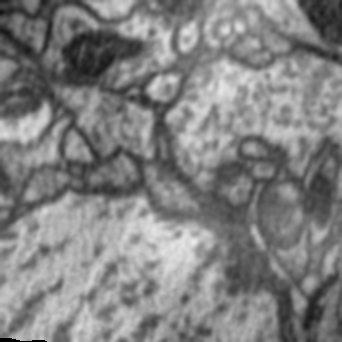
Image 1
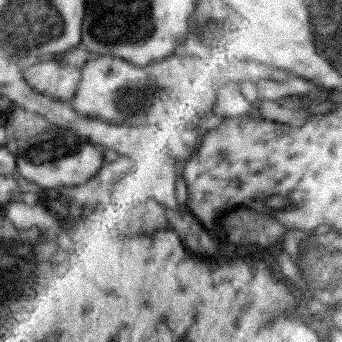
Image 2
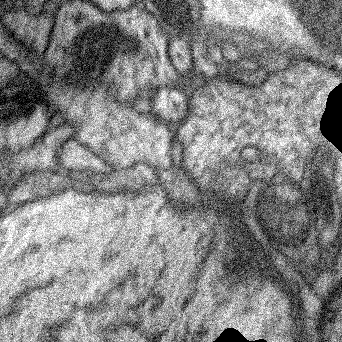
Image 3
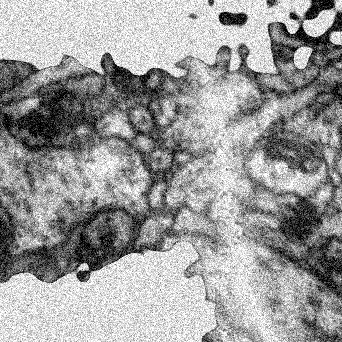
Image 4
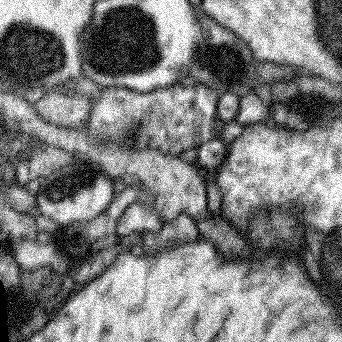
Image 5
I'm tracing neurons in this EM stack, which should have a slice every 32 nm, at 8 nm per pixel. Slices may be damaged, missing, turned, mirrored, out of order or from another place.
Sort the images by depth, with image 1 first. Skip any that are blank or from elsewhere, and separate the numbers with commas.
1, 3, 2, 5, 4

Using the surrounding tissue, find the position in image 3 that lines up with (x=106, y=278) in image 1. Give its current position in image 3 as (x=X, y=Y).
(x=109, y=295)

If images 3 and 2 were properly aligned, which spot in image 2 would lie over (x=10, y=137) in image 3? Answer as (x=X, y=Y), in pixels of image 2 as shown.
(x=63, y=179)

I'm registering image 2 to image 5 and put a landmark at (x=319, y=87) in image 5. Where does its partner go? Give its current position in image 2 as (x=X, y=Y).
(x=314, y=88)

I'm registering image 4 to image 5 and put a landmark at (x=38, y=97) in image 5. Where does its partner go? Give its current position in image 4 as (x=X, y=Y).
(x=315, y=63)

